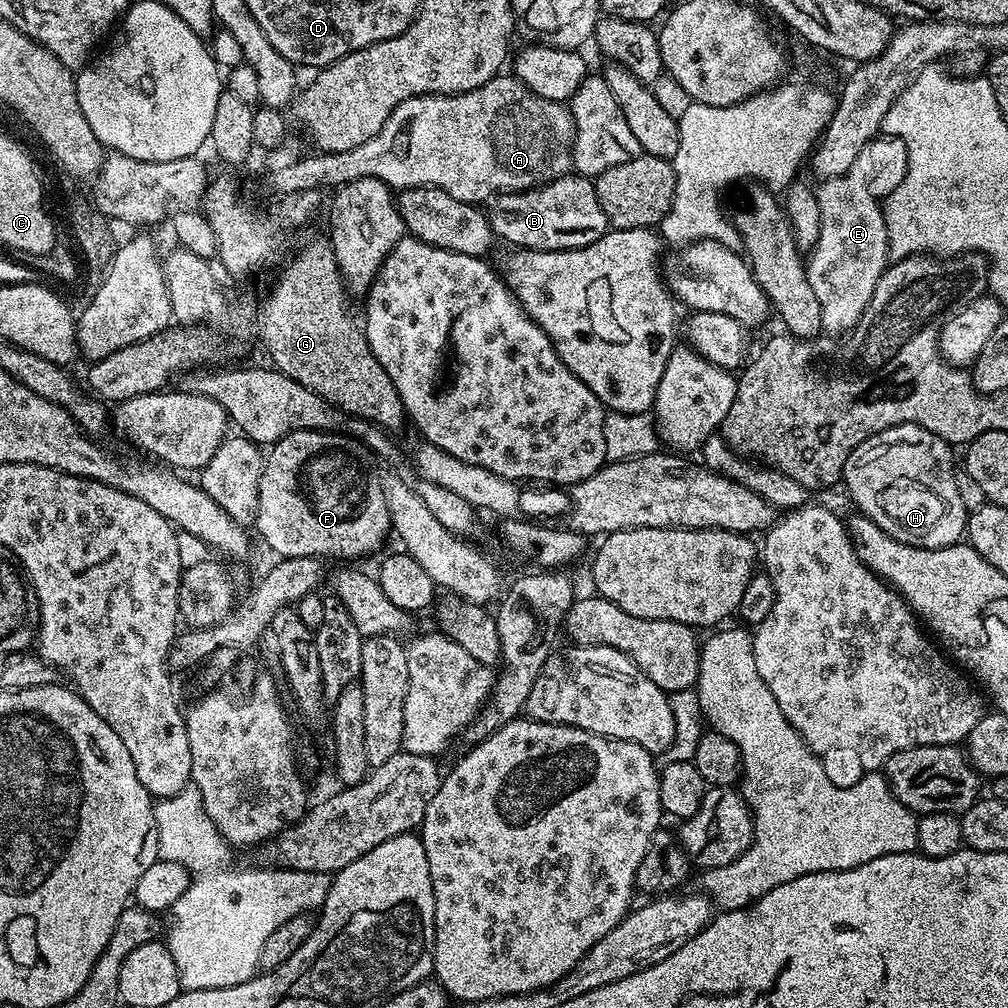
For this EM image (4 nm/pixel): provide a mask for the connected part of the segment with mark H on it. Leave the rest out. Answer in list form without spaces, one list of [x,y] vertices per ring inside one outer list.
[[[899,424],[893,428],[882,430],[878,434],[874,434],[870,438],[866,438],[866,442],[862,442],[858,446],[854,446],[854,450],[850,450],[850,458],[846,458],[846,466],[842,477],[843,487],[848,487],[848,492],[852,495],[852,500],[857,504],[859,515],[870,518],[881,528],[886,534],[890,534],[890,538],[894,538],[898,542],[902,542],[911,548],[945,548],[951,544],[957,543],[965,535],[969,509],[962,506],[962,497],[958,495],[958,482],[956,481],[957,465],[952,465],[953,449],[942,438],[938,438],[934,434],[930,434],[930,430],[926,430],[917,424]]]

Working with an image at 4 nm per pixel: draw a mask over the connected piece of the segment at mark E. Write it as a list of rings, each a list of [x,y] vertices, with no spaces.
[[[883,134],[871,140],[846,174],[819,185],[816,197],[822,214],[818,242],[806,256],[808,281],[818,298],[822,329],[833,338],[852,331],[862,318],[874,286],[890,263],[888,231],[884,221],[884,200],[902,182],[908,169],[908,148],[896,136]]]

